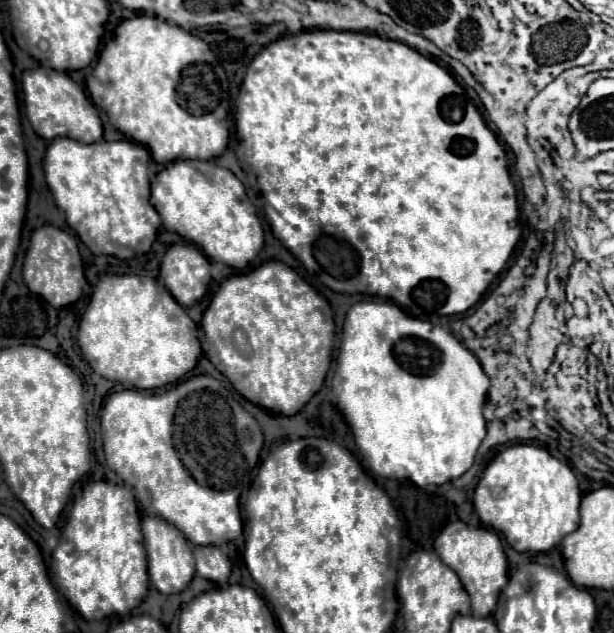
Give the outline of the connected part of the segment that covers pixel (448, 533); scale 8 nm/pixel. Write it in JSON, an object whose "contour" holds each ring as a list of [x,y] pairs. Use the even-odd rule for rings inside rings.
{"contour":[[[454,521],[440,531],[434,541],[434,551],[448,567],[458,573],[460,581],[466,585],[466,591],[472,601],[472,615],[488,617],[496,607],[498,593],[508,581],[508,563],[498,535],[484,527],[470,529],[464,521]]]}

